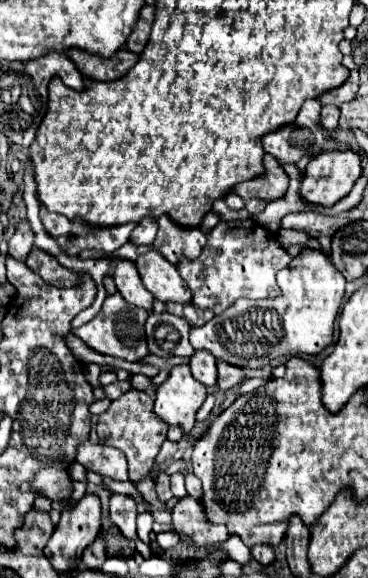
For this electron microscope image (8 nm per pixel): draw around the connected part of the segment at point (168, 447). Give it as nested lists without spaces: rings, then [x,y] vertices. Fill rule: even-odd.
[[[166,440],[164,444],[162,444],[162,448],[160,448],[160,456],[156,456],[156,466],[154,466],[154,478],[156,478],[156,474],[160,472],[160,464],[168,458],[168,456],[172,456],[174,452],[178,450],[178,444],[176,442],[172,442],[172,440]]]

